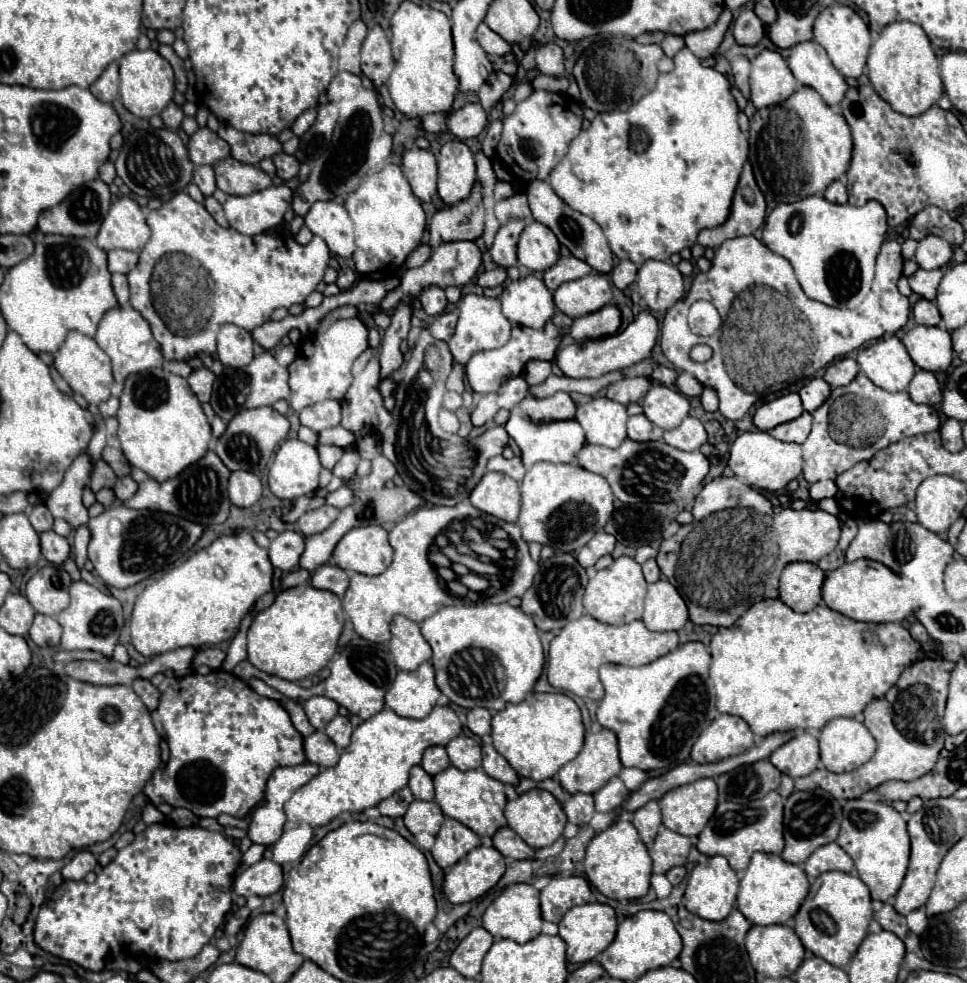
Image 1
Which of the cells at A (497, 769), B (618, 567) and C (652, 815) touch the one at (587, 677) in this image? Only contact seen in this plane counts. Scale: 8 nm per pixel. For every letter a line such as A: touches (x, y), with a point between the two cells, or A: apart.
A: apart
B: touches (610, 624)
C: apart

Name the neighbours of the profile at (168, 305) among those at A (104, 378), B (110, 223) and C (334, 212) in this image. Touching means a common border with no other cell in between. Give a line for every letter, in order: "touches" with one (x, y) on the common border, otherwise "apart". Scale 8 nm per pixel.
A: apart
B: touches (150, 231)
C: touches (325, 242)

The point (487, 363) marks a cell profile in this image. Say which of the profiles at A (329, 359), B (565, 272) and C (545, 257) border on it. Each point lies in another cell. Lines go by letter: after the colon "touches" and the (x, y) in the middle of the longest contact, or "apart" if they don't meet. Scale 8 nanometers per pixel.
A: apart
B: apart
C: apart

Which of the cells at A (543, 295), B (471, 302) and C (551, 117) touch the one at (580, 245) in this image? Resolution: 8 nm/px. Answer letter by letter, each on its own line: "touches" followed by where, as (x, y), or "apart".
A: apart
B: apart
C: touches (535, 180)

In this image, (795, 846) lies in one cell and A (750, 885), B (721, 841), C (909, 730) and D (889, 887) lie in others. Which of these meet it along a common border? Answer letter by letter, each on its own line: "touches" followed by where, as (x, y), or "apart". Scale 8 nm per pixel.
A: touches (787, 861)
B: touches (782, 827)
C: touches (822, 789)
D: touches (840, 822)

